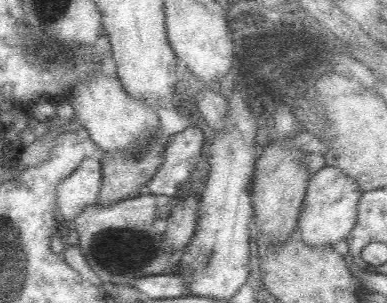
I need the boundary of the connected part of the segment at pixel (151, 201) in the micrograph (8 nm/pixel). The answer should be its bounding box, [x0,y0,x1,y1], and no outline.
[71,191,183,285]

